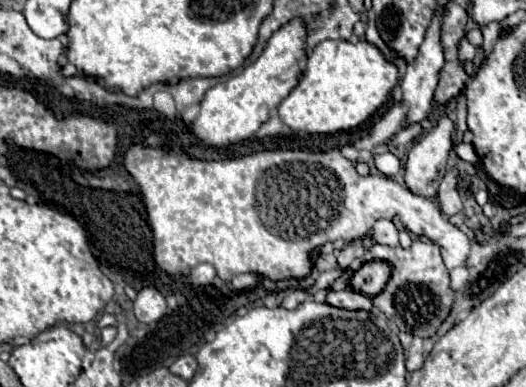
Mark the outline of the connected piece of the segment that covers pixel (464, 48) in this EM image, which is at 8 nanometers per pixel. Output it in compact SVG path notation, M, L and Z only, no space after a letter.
M464 37L459 46L459 60L461 63L463 63L463 66L469 62L472 61L476 55L477 48L470 44L466 37Z

